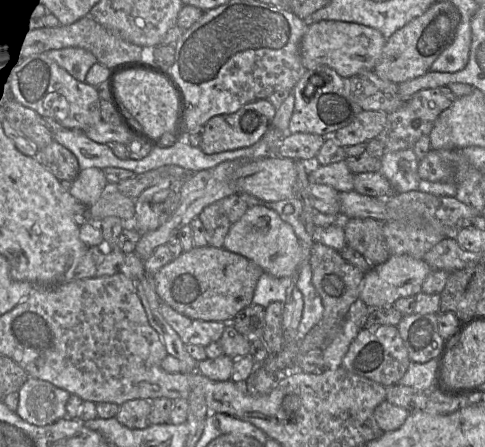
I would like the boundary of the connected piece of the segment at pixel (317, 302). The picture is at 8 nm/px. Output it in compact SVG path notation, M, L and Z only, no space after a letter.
M303 260L296 286L303 296L303 312L301 321L297 328L300 339L303 339L308 332L316 326L323 316L323 304L320 295L312 284L312 269L310 261Z

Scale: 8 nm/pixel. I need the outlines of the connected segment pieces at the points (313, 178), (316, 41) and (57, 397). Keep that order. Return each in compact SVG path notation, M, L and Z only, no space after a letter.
M345 161L329 165L311 165L309 183L328 185L339 193L354 190L354 176Z
M330 20L312 22L301 40L301 61L307 71L326 65L340 76L350 78L374 70L386 41L380 31L362 24Z
M29 377L19 389L17 415L26 422L36 426L46 426L66 417L66 404L71 394L51 383Z

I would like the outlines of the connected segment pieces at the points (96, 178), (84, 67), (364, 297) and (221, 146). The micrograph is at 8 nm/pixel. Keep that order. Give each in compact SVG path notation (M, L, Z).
M99 168L80 170L68 192L85 206L93 205L101 196L108 182Z
M80 47L52 49L45 54L80 82L85 81L87 72L97 62L94 54Z
M391 255L386 262L373 266L365 273L359 299L370 309L393 306L400 298L415 297L420 293L422 284L431 271L432 268L424 260L407 255Z
M259 99L242 106L231 114L212 117L203 126L199 148L207 155L245 148L257 143L272 125L276 110L268 99Z

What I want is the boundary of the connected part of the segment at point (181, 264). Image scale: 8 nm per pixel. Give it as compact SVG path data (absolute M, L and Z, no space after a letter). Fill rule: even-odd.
M206 246L183 252L163 266L151 280L160 300L178 313L196 320L229 323L235 315L252 304L254 291L263 269L249 259L224 248Z

